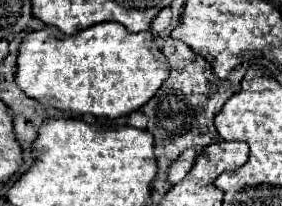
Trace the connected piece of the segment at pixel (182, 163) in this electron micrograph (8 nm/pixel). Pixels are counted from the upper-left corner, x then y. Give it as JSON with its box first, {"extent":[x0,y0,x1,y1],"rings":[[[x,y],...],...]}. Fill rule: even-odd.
{"extent":[168,149,198,185],"rings":[[[186,149],[186,153],[182,153],[182,155],[170,165],[168,181],[170,181],[172,185],[176,185],[178,181],[182,181],[182,179],[188,175],[188,171],[192,169],[196,157],[198,157],[198,149]]]}

